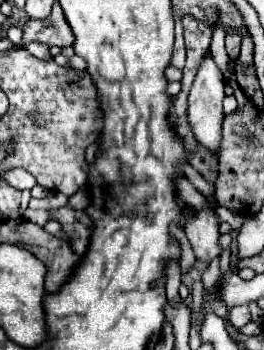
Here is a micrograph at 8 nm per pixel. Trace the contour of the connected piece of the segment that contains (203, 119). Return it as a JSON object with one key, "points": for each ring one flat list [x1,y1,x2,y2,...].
{"points":[[208,53,198,67,194,77,190,97,188,97,188,121,196,139,218,153,220,149,220,127,224,119,222,111,224,99,224,77,214,57]]}

